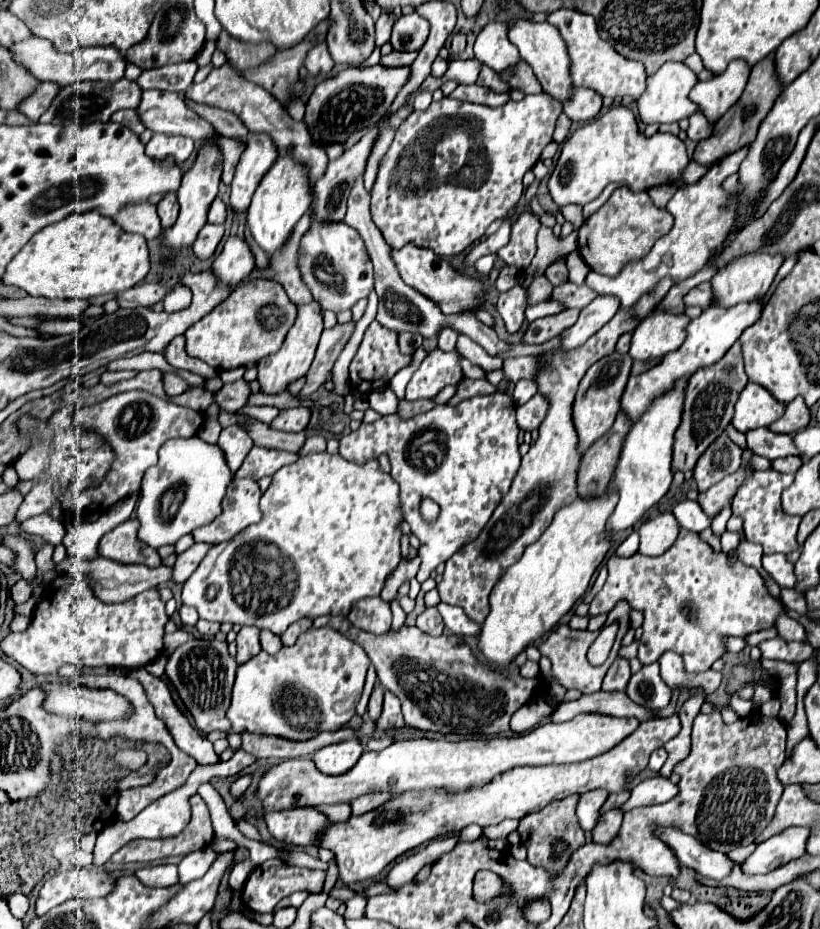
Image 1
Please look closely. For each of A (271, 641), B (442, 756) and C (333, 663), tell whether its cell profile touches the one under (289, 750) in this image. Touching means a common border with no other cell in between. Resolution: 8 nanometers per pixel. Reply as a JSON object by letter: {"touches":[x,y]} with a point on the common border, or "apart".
{"A":"apart","B":{"touches":[295,758]},"C":{"touches":[291,739]}}

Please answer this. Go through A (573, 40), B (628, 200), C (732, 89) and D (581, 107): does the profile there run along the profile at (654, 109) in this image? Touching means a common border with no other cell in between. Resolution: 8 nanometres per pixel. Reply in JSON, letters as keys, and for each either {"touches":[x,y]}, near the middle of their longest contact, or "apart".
{"A":{"touches":[644,90]},"B":"apart","C":{"touches":[690,99]},"D":"apart"}

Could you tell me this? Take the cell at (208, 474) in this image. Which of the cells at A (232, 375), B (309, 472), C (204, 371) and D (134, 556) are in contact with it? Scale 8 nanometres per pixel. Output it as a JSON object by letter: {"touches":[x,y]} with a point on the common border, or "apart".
{"A":"apart","B":"apart","C":"apart","D":{"touches":[137,531]}}

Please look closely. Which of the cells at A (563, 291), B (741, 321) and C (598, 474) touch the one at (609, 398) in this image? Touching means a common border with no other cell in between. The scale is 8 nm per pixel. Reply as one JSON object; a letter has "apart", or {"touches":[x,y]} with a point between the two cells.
{"A":"apart","B":{"touches":[623,391]},"C":{"touches":[604,434]}}

